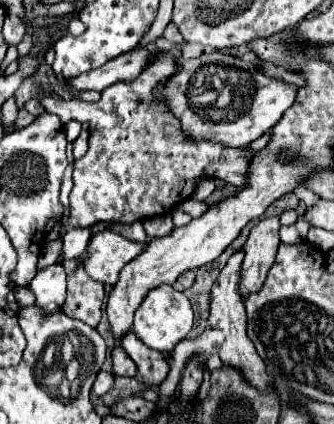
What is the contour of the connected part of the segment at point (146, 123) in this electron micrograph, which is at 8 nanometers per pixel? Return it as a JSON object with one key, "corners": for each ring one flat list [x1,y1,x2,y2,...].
{"corners":[[160,54,158,60,154,60,136,80,114,84,102,92,100,102,84,102,84,100,64,100,58,102,44,94,42,84,34,84,34,92,40,98,40,104,46,112,52,112,60,116,62,122,78,120,90,124,90,146,88,152,74,162,74,188,70,192,70,216,62,222,62,232,66,228,90,228,96,222,120,222,120,224,132,224,150,216,168,214,172,212,174,204,186,200,192,196,196,180,202,176,218,178,224,182,230,182,232,186,240,188,244,184,246,168,250,158,254,156,246,148,228,148,216,142,190,142,174,116,170,116,168,108,164,104,156,104,152,100,152,88,160,84,162,80,170,78,170,74,176,70,176,62,172,54]]}

